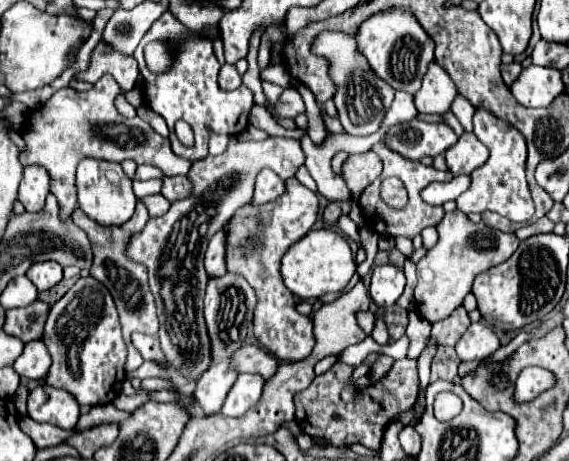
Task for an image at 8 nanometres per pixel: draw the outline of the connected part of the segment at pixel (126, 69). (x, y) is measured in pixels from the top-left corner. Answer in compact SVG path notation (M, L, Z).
M99 41L97 47L93 49L93 53L91 53L89 67L85 71L79 71L75 75L75 79L95 83L105 73L111 73L115 77L115 81L119 83L121 91L127 93L127 91L131 91L135 87L139 69L135 65L133 55L115 53L115 49L111 49L105 41Z

